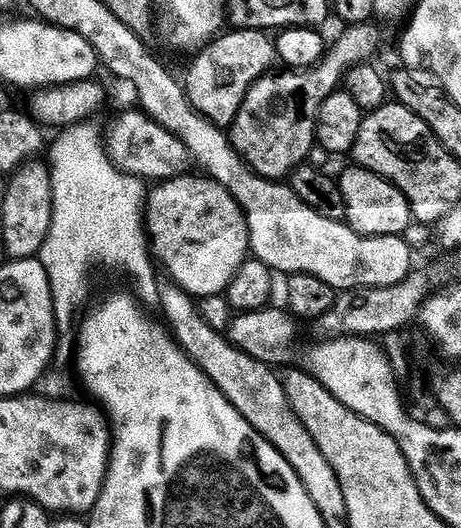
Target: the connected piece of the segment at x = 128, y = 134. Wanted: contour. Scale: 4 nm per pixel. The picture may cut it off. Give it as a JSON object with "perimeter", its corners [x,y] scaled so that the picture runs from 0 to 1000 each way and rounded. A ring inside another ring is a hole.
{"perimeter":[[[308,208],[275,210],[245,231],[223,259],[223,277],[239,311],[267,330],[315,343],[351,347],[399,333],[414,316],[403,277],[386,261],[343,237]]]}

